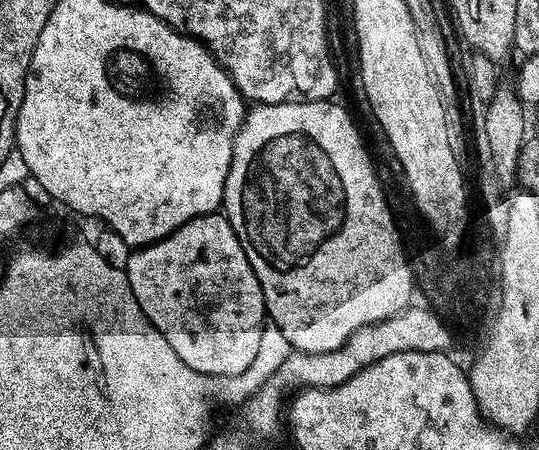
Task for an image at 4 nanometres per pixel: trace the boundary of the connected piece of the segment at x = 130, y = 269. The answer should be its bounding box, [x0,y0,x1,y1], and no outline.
[124,213,268,375]

